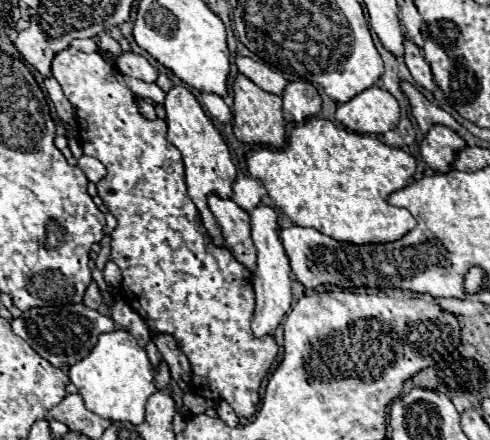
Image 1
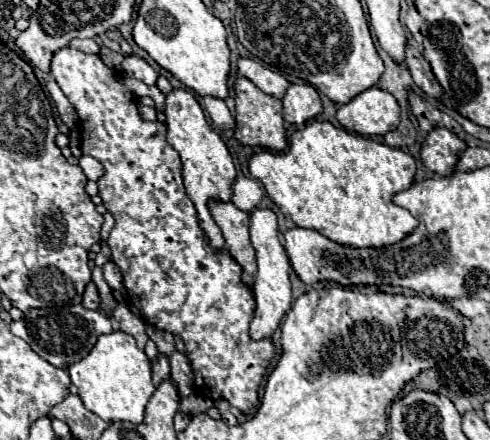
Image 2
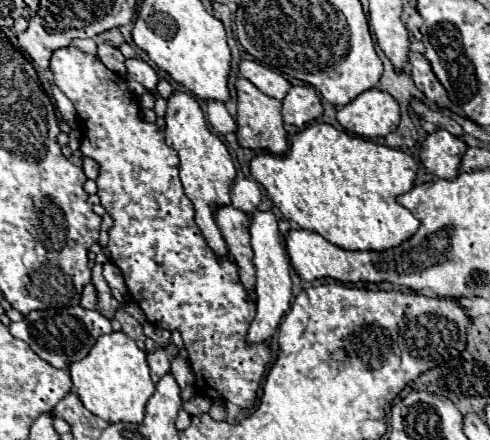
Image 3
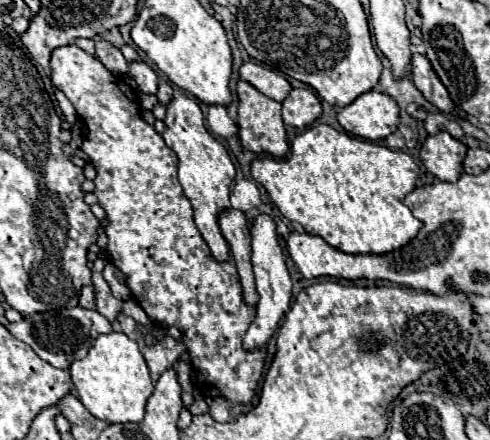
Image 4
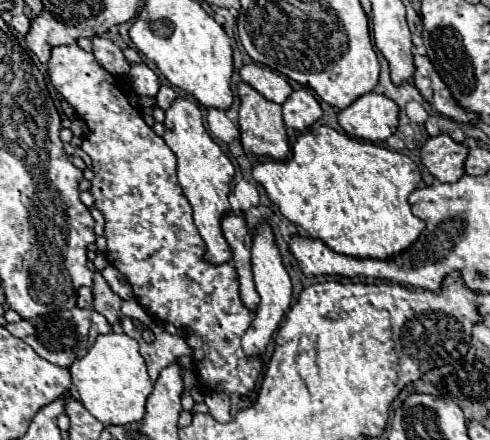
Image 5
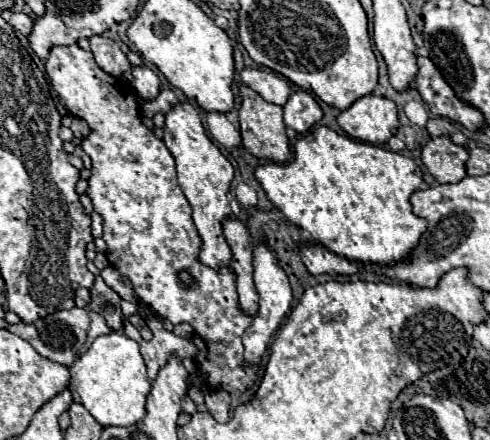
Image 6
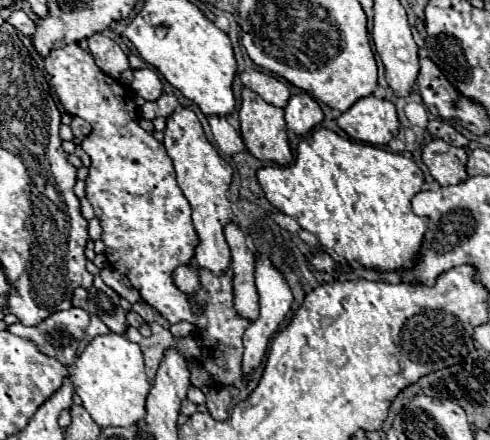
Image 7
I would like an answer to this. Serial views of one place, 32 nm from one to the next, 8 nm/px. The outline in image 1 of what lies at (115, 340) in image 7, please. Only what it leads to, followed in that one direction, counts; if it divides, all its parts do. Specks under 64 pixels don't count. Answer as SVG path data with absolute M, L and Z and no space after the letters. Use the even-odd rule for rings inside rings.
M126 330L102 334L92 352L84 360L70 366L68 376L70 382L78 388L78 394L82 396L86 408L106 420L142 424L144 406L148 398L156 392L154 368L144 348L140 348L138 342Z

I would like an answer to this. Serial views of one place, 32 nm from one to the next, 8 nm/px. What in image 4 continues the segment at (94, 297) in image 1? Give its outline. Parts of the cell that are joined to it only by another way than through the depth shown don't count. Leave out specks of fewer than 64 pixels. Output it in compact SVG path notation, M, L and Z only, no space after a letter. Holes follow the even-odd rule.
M84 286L82 290L80 290L80 302L78 302L78 306L82 306L82 308L94 308L94 288L92 286Z

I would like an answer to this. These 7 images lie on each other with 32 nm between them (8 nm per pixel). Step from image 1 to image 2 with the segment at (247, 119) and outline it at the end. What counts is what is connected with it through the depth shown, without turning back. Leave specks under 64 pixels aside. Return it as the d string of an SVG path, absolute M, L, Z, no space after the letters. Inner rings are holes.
M238 76L234 90L236 90L236 128L234 128L236 140L244 146L260 146L270 152L282 152L288 146L282 120L282 100L264 94L244 76Z

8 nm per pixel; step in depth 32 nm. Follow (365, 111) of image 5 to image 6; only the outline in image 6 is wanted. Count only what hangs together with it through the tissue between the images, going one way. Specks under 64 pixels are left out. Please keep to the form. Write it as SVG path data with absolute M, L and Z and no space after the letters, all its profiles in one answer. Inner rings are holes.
M376 94L362 96L338 116L340 128L356 140L370 144L388 142L398 130L396 104Z

